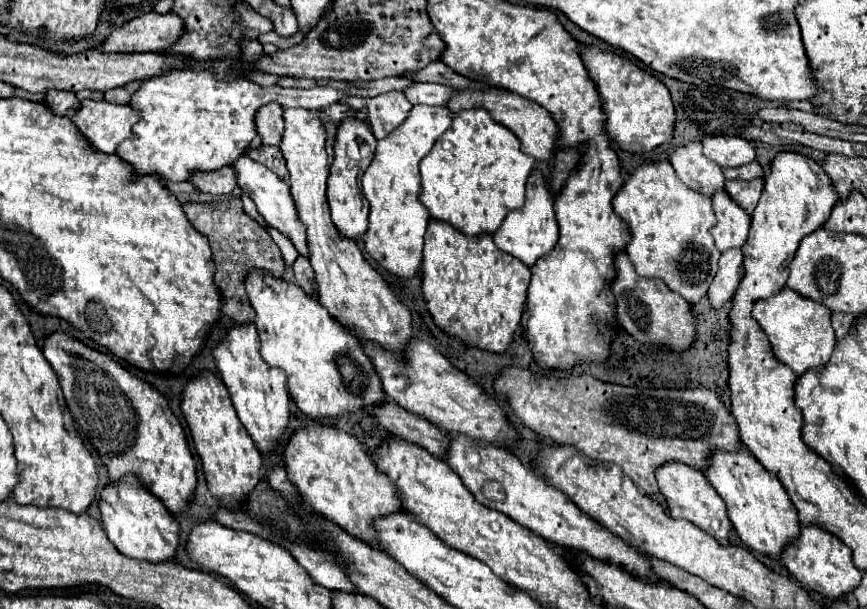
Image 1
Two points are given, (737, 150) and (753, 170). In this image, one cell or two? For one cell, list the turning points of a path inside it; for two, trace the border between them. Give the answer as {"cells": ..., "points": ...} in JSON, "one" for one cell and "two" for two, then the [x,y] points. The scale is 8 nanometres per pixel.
{"cells":"two","points":[[722,167],[736,168],[739,166],[744,166],[745,164],[750,164],[751,162],[753,162],[753,160],[756,160]]}

